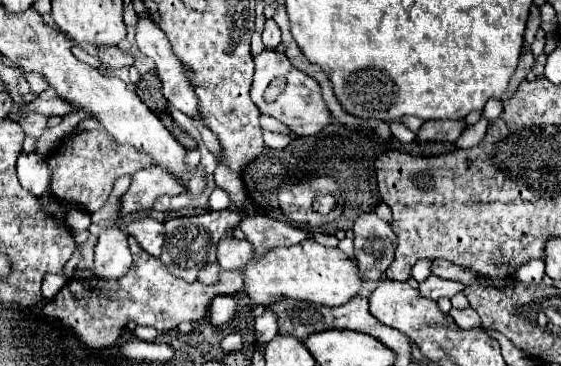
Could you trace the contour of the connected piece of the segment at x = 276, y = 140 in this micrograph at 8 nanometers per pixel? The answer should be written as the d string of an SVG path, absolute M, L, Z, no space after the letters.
M263 132L263 140L269 148L285 148L291 142L291 132L289 134L279 134L279 132Z

